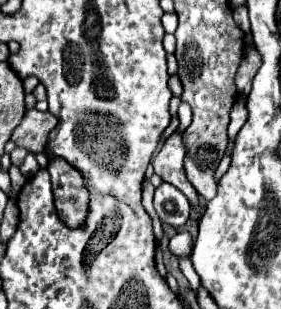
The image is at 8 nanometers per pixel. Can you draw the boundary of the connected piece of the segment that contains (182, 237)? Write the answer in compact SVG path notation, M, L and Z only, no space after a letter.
M179 231L177 235L173 235L169 239L169 251L173 255L181 255L181 257L189 257L191 253L191 235L187 231Z

